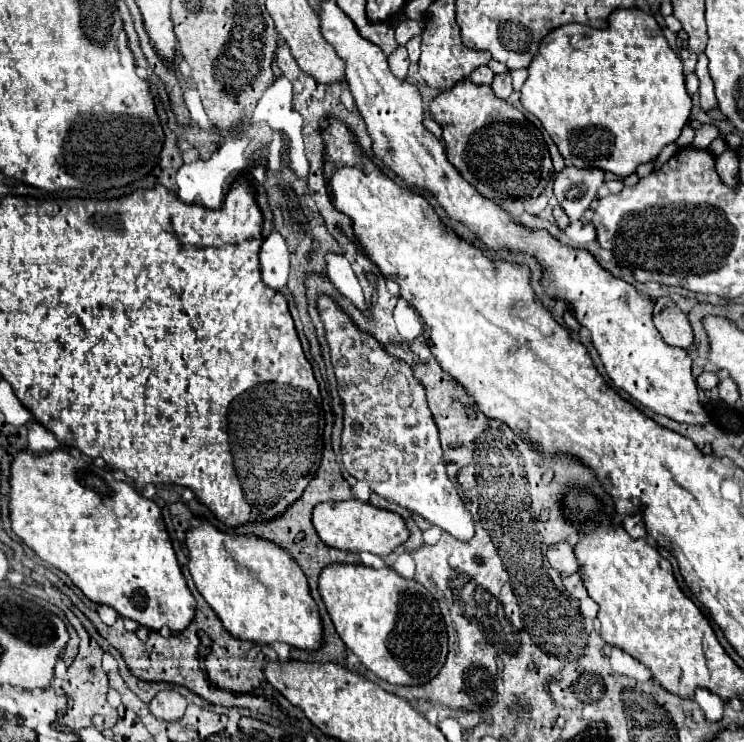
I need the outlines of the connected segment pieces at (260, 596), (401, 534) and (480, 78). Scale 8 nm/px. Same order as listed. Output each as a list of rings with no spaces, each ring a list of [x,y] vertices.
[[[204,518],[198,522],[186,530],[188,568],[198,592],[216,610],[226,630],[236,638],[260,644],[286,642],[300,650],[318,650],[322,642],[318,606],[292,556],[266,538],[226,534]]]
[[[360,500],[320,502],[312,510],[312,524],[326,546],[350,550],[350,552],[368,550],[376,556],[390,554],[398,544],[402,544],[408,538],[408,528],[396,512],[376,508],[376,506],[372,506],[368,502],[360,502]]]
[[[480,66],[480,68],[476,68],[476,70],[470,74],[470,80],[472,80],[474,84],[492,84],[494,74],[492,74],[492,70],[490,70],[488,66]]]

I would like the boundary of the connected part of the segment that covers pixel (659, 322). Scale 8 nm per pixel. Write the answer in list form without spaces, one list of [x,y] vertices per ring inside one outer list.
[[[666,302],[662,310],[654,310],[654,326],[666,344],[676,348],[688,348],[692,344],[692,328],[686,314],[672,302]]]

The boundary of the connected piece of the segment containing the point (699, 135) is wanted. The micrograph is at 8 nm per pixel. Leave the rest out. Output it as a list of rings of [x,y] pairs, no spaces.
[[[702,124],[698,130],[696,130],[696,138],[692,142],[692,146],[698,146],[698,148],[708,148],[712,140],[716,140],[720,136],[720,130],[716,124]]]

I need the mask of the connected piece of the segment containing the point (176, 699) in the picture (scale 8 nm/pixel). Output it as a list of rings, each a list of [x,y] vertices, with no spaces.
[[[162,690],[152,698],[152,702],[148,706],[156,718],[170,722],[170,720],[178,720],[184,716],[186,698],[182,694],[178,694],[176,690]]]

